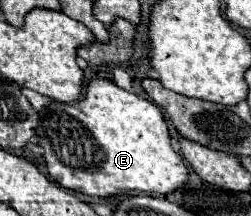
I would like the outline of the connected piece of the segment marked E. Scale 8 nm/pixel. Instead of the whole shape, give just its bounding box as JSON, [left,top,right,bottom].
[37,78,187,196]

